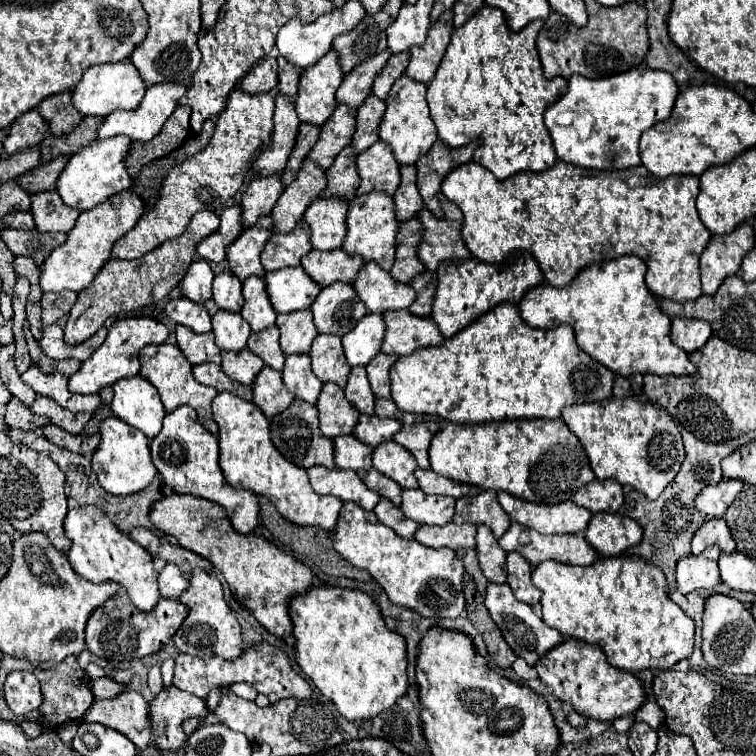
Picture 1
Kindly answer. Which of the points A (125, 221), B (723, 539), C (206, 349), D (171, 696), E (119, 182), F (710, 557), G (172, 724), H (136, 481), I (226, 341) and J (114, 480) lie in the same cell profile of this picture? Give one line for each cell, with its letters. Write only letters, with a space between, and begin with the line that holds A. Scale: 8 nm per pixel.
A
B
C
D G
E
F
H J
I

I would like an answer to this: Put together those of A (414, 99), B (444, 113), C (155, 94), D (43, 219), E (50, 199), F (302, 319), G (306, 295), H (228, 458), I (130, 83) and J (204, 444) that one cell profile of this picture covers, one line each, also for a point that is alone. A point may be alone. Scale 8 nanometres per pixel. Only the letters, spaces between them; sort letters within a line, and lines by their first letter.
A
B
C
D E
F
G
H
I
J

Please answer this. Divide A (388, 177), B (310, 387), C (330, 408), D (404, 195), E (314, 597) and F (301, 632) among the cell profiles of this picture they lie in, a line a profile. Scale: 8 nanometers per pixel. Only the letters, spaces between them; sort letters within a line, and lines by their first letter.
A
B
C
D
E F

